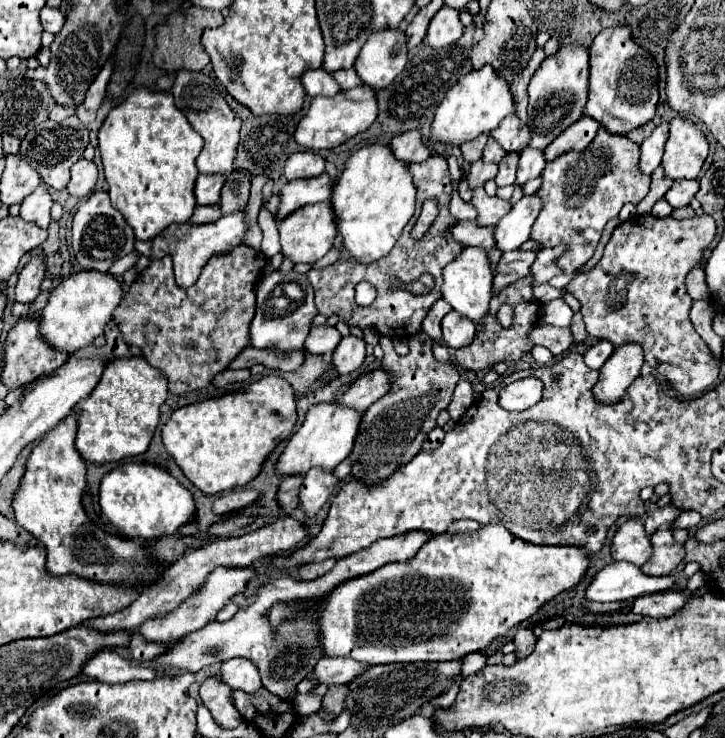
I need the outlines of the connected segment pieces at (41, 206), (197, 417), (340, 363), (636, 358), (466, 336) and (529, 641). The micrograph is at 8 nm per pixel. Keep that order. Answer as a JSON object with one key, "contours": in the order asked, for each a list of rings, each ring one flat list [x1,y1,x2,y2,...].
{"contours":[[[40,184,30,196,24,198,24,202,20,204,20,216,26,222,34,222,40,228,48,228,50,224,50,208,52,208,54,200,48,192,48,188,44,184]],[[266,376,248,384,242,392,174,410,162,428,162,442,198,490,220,494,252,482,276,446,292,436,294,426,296,396,292,386,280,376]],[[344,336,334,350,332,364,338,370,338,374,350,374,354,372,366,358,366,342,358,336]],[[640,344,614,348,612,358,600,368,600,380,594,386,596,398,604,404,612,404,616,402,616,398,622,398,632,380,640,376,642,364,644,354]],[[450,310,442,318,442,332,444,332,444,342,448,348,464,348,472,344,476,326,472,320,464,318,462,314,456,314,456,310]],[[520,628,516,634,514,634,514,646,516,646,516,650,514,650,514,654,516,654,516,658,524,658,524,656,528,656,528,654,532,654,532,650,534,650,534,646,536,646,536,636,532,634,532,630,530,628]]]}

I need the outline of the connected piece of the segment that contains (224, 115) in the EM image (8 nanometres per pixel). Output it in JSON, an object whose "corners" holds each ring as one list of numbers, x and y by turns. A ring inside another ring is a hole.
{"corners":[[180,70,176,72,176,78,174,78,172,96,176,106,192,124,192,128,204,138,204,148,196,160,198,170,202,174,230,174,234,170,236,148,240,142,240,118,228,106,226,98,220,92,218,82,212,76,206,76,202,72]]}

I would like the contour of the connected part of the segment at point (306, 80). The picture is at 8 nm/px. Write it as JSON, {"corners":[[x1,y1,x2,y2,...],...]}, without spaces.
{"corners":[[316,68,316,70,308,70,302,76,302,84,306,88,306,92,314,98,314,96,332,96,340,92,340,84,332,78,330,72,326,72,324,68]]}

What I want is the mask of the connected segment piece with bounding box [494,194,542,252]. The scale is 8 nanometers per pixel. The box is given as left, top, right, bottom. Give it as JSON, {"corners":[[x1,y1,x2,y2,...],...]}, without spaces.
{"corners":[[526,194,522,196,510,214,506,214,498,224,496,224,496,244,502,252,510,252,520,248,530,238,532,224,536,216,540,214,540,196,538,194]]}

